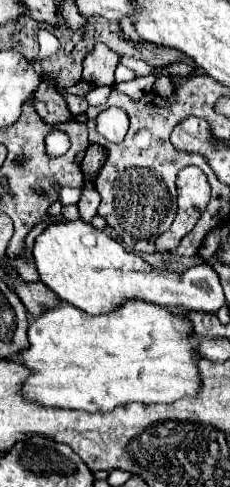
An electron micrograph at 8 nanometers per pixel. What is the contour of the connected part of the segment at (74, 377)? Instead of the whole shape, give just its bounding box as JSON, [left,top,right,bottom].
[19,300,201,412]

